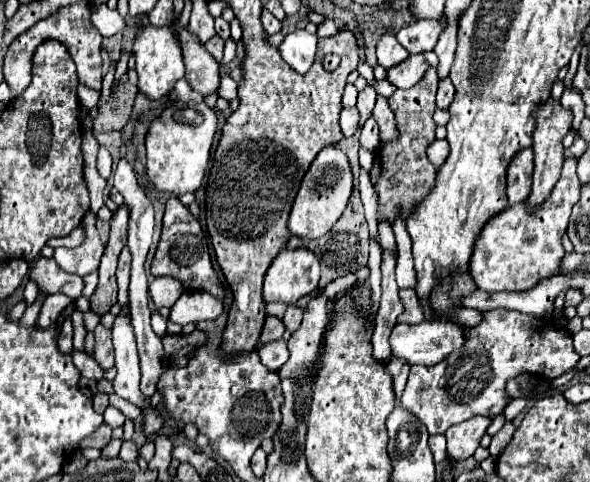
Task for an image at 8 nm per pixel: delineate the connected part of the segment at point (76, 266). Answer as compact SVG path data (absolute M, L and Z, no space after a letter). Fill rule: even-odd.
M88 211L86 217L82 219L82 223L86 227L84 243L76 249L56 248L54 250L54 260L64 271L84 277L84 275L98 269L102 253L104 253L104 245L102 245L100 237L96 233L96 227L94 227L96 215Z

